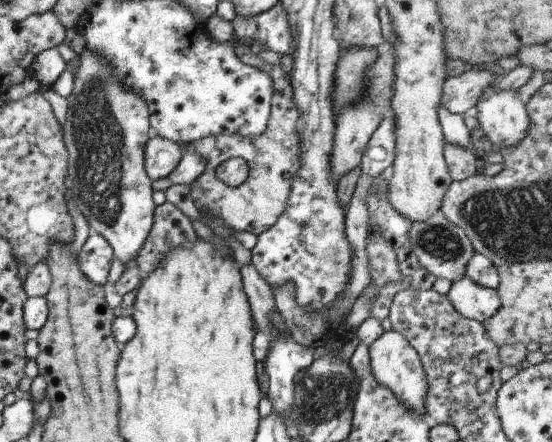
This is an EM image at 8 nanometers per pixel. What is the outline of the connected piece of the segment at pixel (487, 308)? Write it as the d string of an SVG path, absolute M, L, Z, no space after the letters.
M465 276L453 281L446 295L459 314L480 323L500 309L495 289L479 286Z

